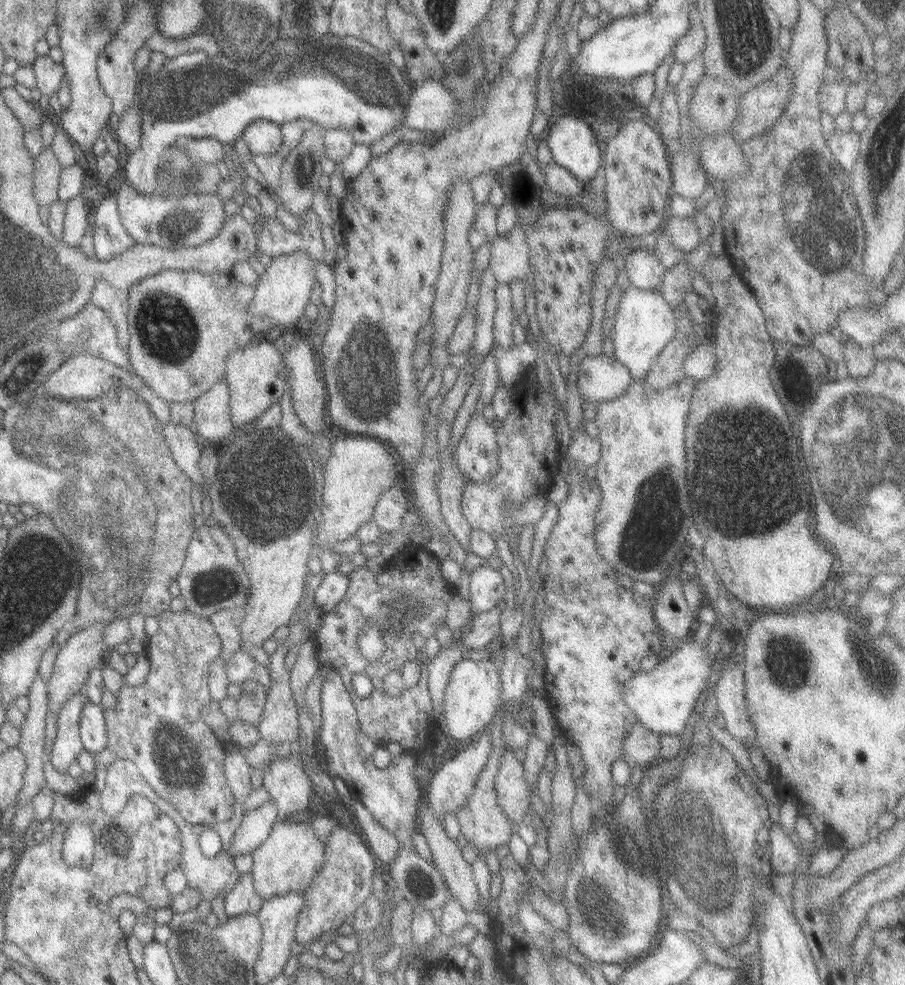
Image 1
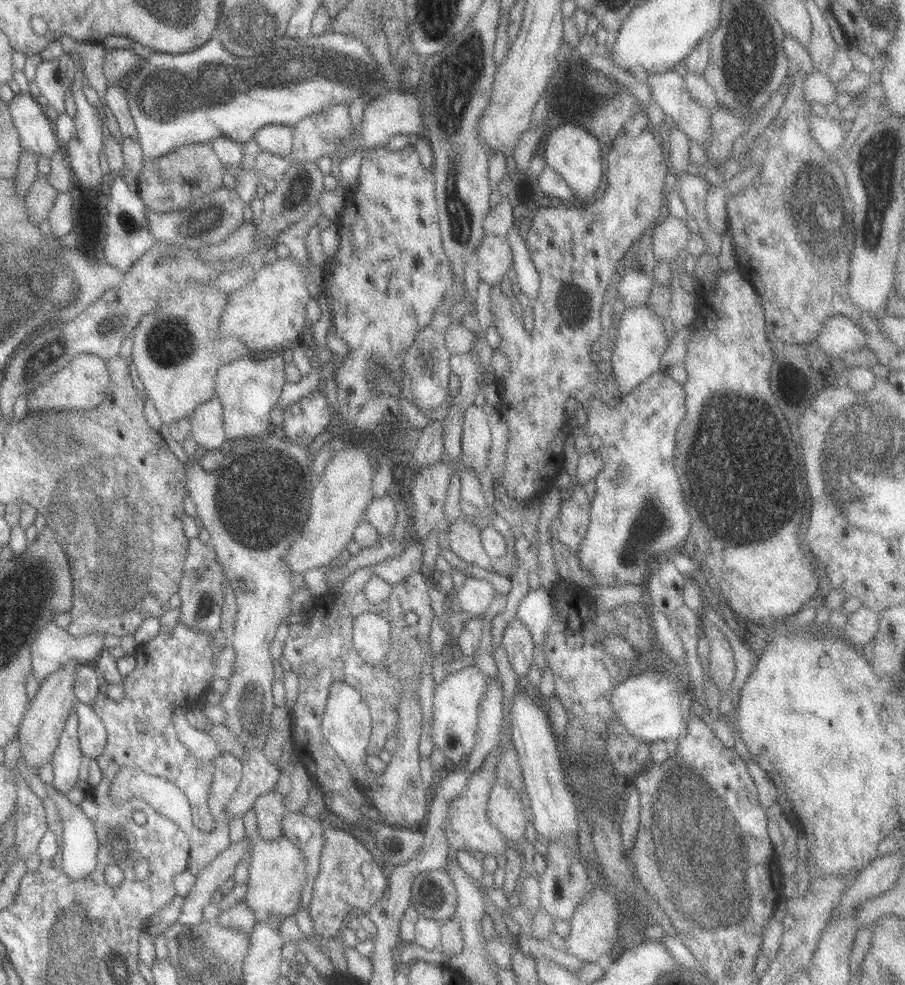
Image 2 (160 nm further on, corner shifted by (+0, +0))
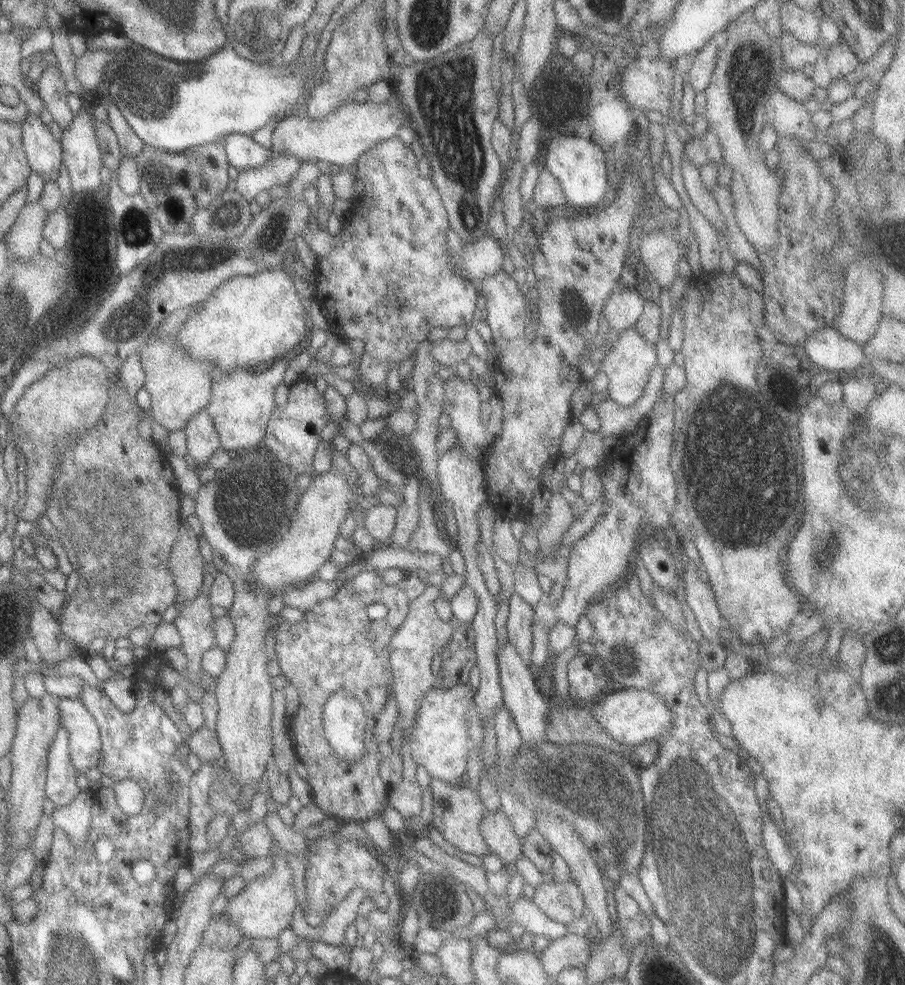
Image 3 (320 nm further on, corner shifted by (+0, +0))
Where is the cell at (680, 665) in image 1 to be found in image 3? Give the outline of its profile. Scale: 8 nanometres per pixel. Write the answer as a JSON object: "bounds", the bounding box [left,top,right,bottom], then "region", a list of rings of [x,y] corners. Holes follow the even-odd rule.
{"bounds":[588,688,671,747],"region":[[[609,688],[588,709],[600,729],[620,746],[634,747],[650,740],[655,741],[667,732],[671,722],[669,711],[660,696],[642,688]]]}

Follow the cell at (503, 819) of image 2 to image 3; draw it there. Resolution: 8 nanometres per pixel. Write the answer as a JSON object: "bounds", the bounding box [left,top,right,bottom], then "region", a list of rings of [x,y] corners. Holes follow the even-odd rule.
{"bounds":[478,809,522,866],"region":[[[485,809],[478,824],[480,837],[488,848],[488,861],[492,866],[514,864],[522,857],[520,841],[513,834],[508,818],[500,811],[489,812]]]}

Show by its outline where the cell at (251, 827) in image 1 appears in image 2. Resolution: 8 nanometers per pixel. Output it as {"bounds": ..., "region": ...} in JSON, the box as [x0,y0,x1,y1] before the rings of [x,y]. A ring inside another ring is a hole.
{"bounds":[176,837,248,927],"region":[[[248,837],[229,844],[225,850],[215,855],[215,858],[196,872],[194,881],[184,896],[180,913],[176,919],[183,927],[197,926],[203,922],[203,908],[211,904],[212,894],[218,890],[225,880],[231,880],[234,868],[244,858]]]}

